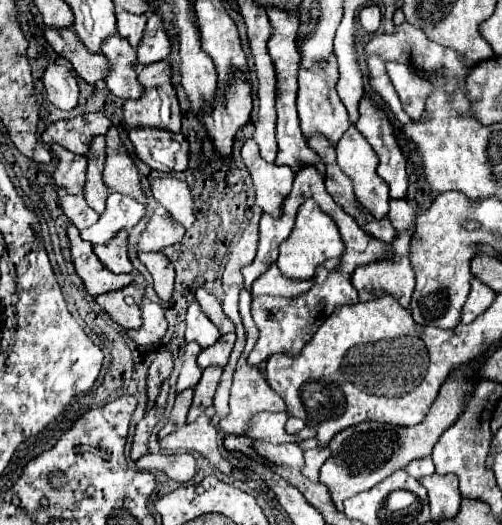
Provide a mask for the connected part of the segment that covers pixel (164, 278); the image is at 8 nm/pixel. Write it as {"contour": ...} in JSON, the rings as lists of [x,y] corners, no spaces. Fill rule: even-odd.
{"contour":[[[140,251],[138,259],[146,265],[146,269],[150,271],[152,279],[154,279],[154,291],[158,293],[158,297],[162,301],[168,301],[174,289],[174,267],[172,263],[168,263],[166,255],[160,251]]]}

